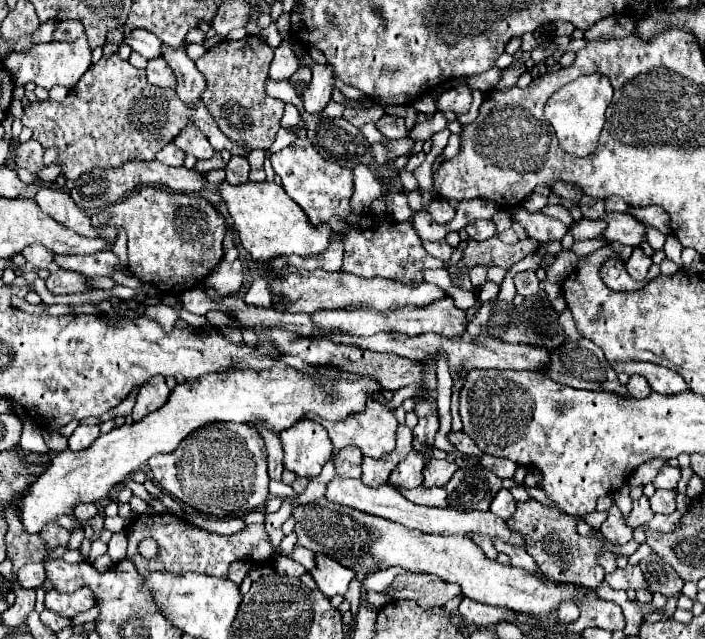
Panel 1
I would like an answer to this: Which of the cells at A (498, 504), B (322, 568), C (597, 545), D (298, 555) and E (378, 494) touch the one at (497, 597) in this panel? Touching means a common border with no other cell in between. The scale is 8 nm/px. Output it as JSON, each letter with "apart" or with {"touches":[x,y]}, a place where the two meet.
{"A":"apart","B":{"touches":[337,561]},"C":{"touches":[567,583]},"D":{"touches":[306,548]},"E":{"touches":[394,520]}}

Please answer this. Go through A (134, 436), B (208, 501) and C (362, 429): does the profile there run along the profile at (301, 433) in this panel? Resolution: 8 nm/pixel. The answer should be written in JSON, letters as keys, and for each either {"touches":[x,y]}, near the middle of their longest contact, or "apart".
{"A":{"touches":[291,426]},"B":"apart","C":{"touches":[326,432]}}

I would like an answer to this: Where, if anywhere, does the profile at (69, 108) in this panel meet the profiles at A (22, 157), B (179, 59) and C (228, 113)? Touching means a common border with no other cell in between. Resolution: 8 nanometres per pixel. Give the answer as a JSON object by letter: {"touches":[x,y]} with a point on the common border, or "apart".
{"A":{"touches":[38,142]},"B":{"touches":[182,100]},"C":{"touches":[221,130]}}

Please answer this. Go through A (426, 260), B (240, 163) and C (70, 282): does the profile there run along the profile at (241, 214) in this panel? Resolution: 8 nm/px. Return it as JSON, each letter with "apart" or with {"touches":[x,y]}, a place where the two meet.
{"A":{"touches":[306,213]},"B":{"touches":[235,184]},"C":"apart"}

